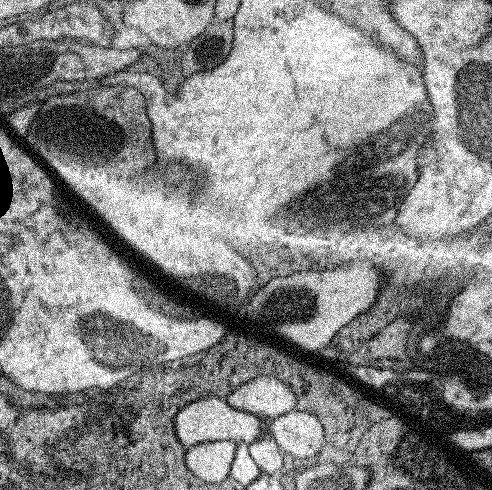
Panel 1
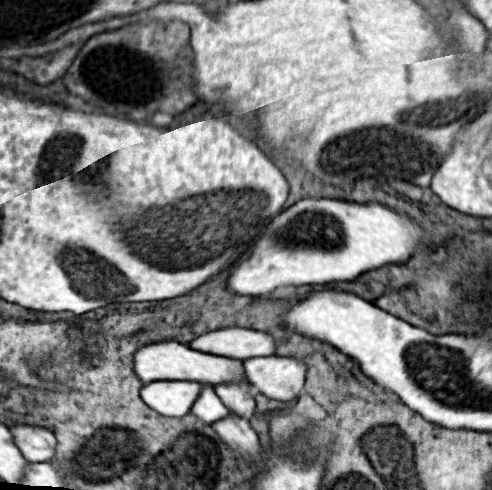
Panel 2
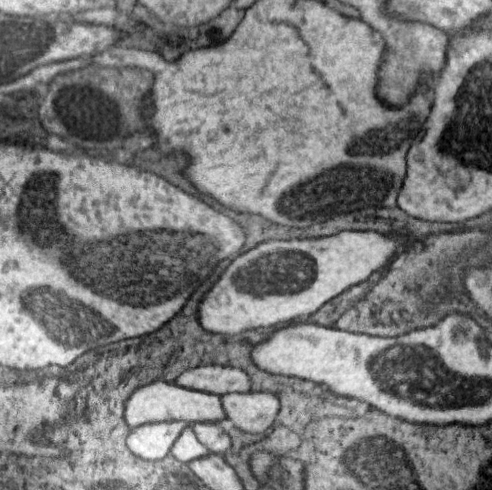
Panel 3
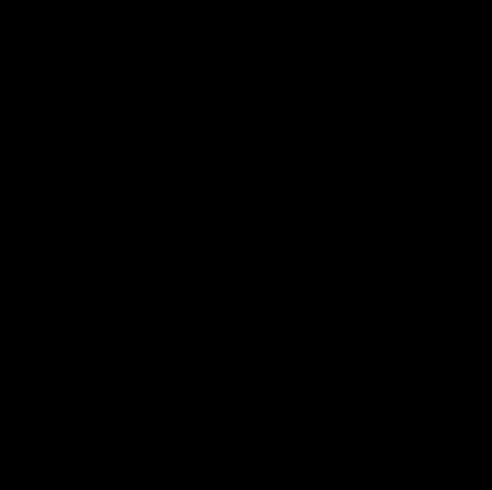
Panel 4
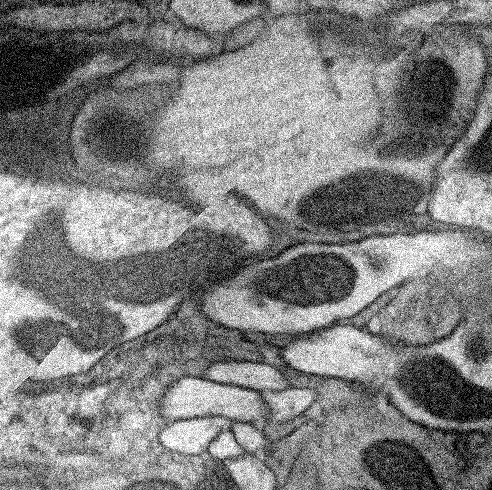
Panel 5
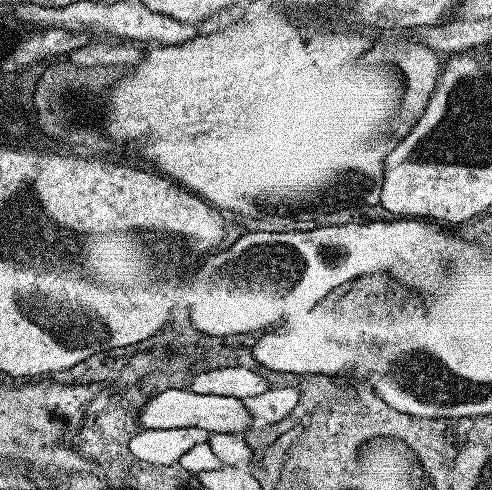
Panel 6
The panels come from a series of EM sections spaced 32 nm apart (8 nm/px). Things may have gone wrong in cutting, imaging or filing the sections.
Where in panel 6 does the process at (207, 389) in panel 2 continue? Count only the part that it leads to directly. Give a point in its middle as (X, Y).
(200, 459)

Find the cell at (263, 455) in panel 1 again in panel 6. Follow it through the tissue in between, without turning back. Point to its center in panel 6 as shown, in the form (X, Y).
(234, 452)

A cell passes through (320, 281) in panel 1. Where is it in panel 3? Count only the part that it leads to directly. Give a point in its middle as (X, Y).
(273, 285)

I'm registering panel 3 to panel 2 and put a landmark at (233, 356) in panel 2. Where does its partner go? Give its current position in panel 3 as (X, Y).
(211, 392)

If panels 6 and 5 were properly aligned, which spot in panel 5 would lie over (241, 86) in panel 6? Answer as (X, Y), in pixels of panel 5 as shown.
(263, 110)

